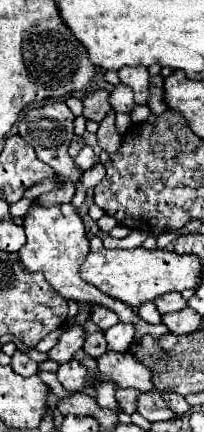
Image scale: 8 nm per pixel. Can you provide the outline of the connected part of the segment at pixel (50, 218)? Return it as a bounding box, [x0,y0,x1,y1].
[18,199,168,337]

